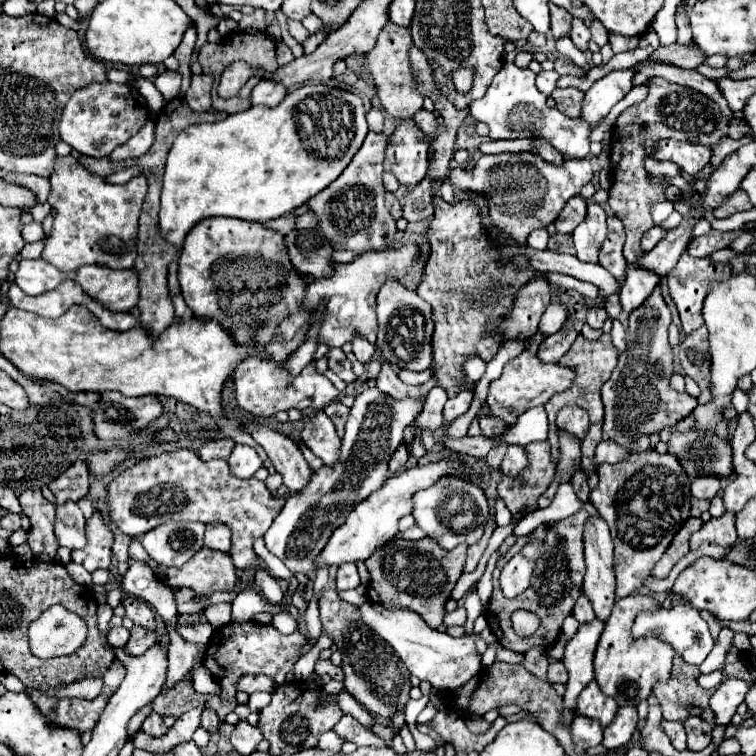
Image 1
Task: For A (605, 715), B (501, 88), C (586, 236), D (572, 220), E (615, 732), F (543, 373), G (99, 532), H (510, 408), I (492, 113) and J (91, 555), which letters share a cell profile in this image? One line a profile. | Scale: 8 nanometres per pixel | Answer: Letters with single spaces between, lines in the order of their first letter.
A
B I
C
D
E
F H
G J

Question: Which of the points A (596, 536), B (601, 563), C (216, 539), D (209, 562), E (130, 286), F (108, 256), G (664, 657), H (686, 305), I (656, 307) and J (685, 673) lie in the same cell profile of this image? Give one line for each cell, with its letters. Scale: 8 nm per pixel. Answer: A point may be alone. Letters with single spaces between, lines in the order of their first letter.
A B
C
D
E
F
G
H
I
J

